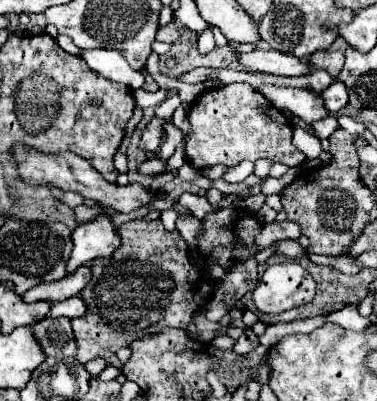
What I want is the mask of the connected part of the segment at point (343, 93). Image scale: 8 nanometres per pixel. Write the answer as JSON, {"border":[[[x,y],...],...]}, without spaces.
{"border":[[[333,83],[331,87],[327,87],[323,93],[321,93],[323,101],[325,101],[325,107],[329,111],[339,111],[347,105],[347,89],[343,83]]]}

